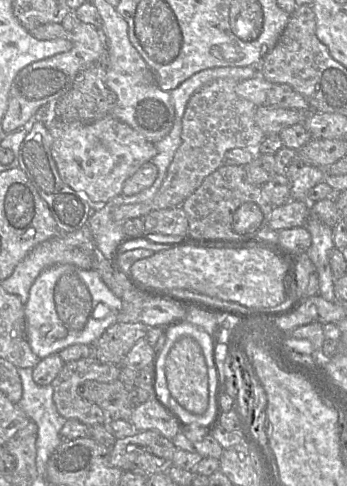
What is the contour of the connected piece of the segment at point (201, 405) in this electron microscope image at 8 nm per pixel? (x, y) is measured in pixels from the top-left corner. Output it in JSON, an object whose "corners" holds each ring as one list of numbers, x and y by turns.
{"corners":[[183,337,174,343,166,358,165,374,168,390,182,408,195,415,206,412,209,403,208,368,202,348,195,339]]}

